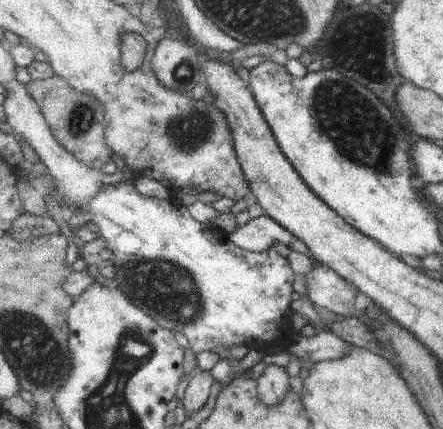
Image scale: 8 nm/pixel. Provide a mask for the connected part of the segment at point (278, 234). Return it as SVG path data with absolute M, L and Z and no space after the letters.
M268 214L253 218L247 225L239 226L235 233L229 234L229 239L245 251L263 253L267 249L273 249L275 243L284 243L291 250L312 255L304 241Z

